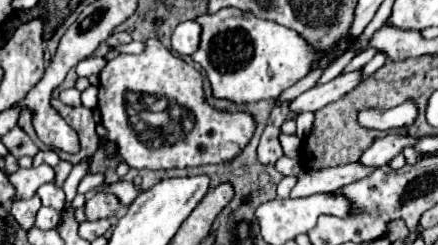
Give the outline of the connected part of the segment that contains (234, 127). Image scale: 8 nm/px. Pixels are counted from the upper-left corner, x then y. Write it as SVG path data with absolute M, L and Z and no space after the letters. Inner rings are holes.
M145 40L145 50L141 54L119 54L99 74L99 112L101 112L101 124L107 130L107 140L117 142L119 156L135 170L163 170L163 168L187 168L187 166L205 166L205 164L225 164L231 162L251 140L255 122L249 114L243 112L219 112L211 108L203 100L203 78L201 74L175 56L171 50L167 50L159 40ZM141 94L157 96L167 102L163 102L165 110L169 110L169 118L165 118L165 124L153 126L153 116L149 108L141 110Z

